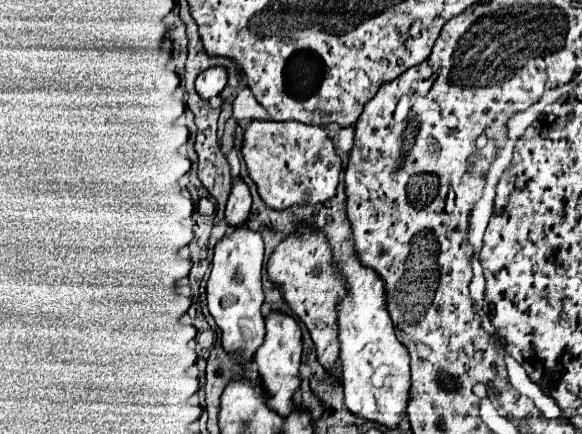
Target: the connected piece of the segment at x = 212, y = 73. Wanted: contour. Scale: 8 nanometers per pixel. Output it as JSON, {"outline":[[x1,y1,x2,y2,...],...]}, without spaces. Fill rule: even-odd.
{"outline":[[213,66,213,68,209,68,209,70,203,70,203,72,197,76,195,88,197,88,197,92,201,92,201,96,205,96,205,98,209,100,209,98,217,96,217,94,225,88,227,78,229,78,227,68,223,68,223,66]]}

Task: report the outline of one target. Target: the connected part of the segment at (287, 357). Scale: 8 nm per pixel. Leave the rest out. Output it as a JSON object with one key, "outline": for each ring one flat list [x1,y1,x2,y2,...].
{"outline":[[269,310,265,316,265,340,255,352,255,360,259,366,259,378,267,390,269,406,279,412,281,416,287,416,293,410,293,394,299,386,299,362,301,362,301,328,295,322,295,318,279,312]]}

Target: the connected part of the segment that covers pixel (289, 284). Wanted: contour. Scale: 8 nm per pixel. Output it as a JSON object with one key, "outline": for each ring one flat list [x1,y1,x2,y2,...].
{"outline":[[309,226,299,230,297,234,291,234,285,238,275,252,269,258,267,264,269,280,281,286,281,292,287,300,287,304,293,308,293,312,305,322,305,326,311,332,311,338,317,346,317,358,319,362,339,378,339,364,337,364,337,314,335,314,335,304,339,296,345,294,343,290,343,280,341,274,333,268,331,262,331,246,327,244,325,236,321,232,313,232]]}

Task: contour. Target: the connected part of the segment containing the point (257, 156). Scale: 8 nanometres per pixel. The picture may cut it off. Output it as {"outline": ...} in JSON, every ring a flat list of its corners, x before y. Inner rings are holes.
{"outline":[[253,120,245,130,243,158,251,180,257,184,263,202,275,210,285,210,301,204,321,204,337,194,341,158,335,152,333,140,319,128,295,120,263,122]]}

